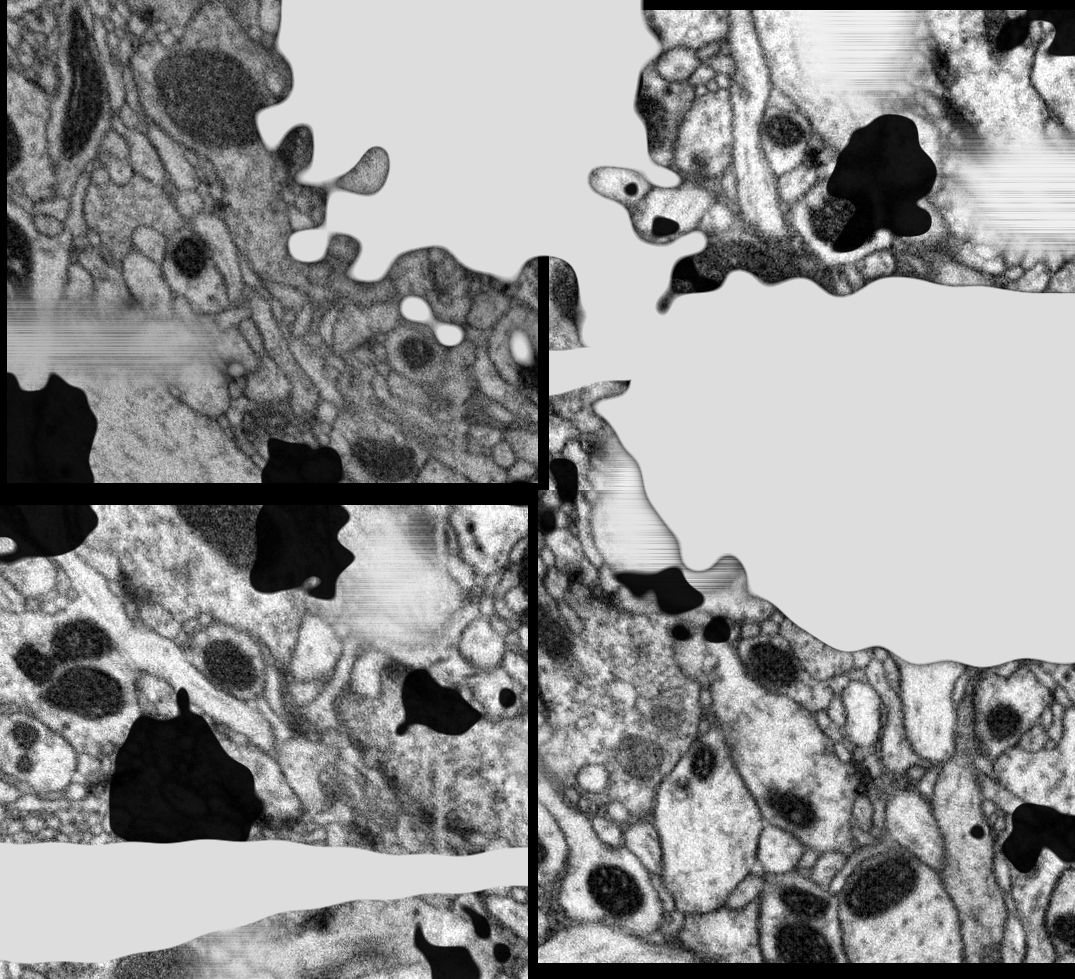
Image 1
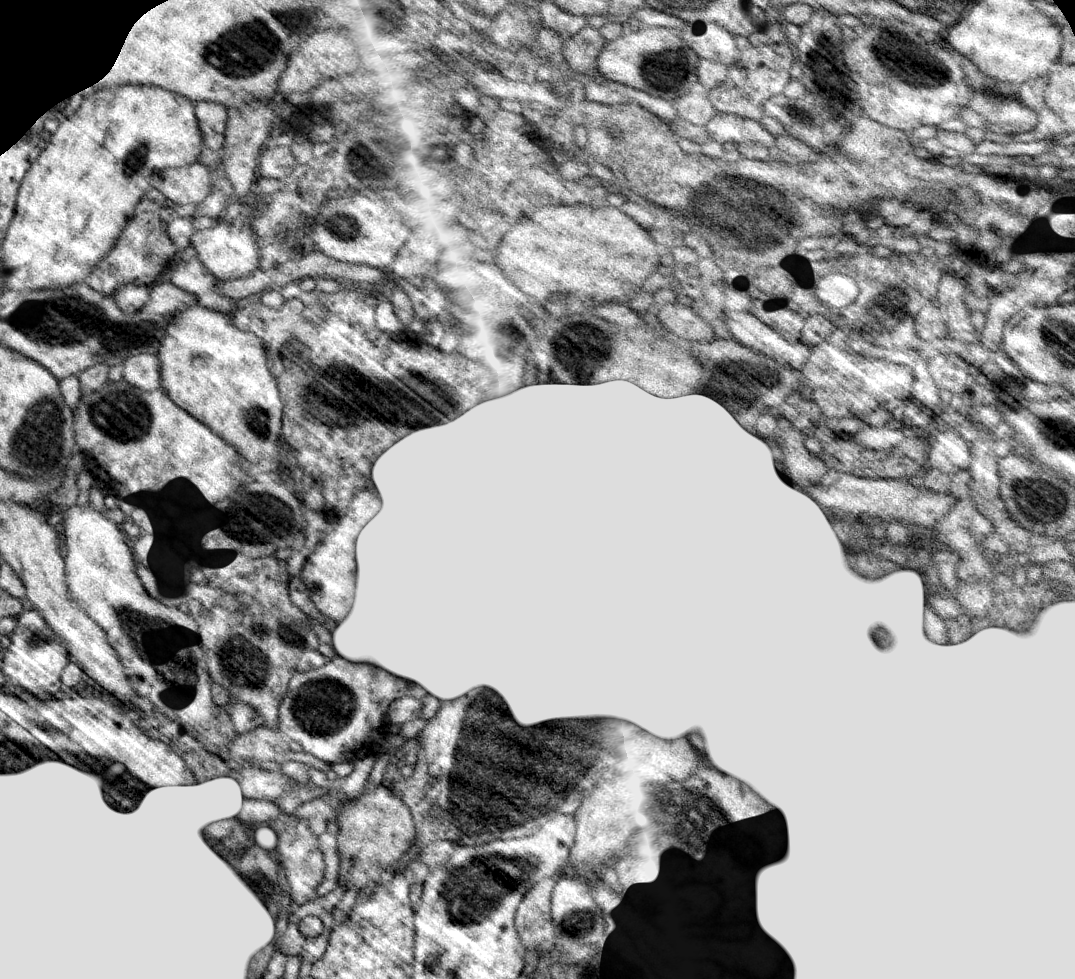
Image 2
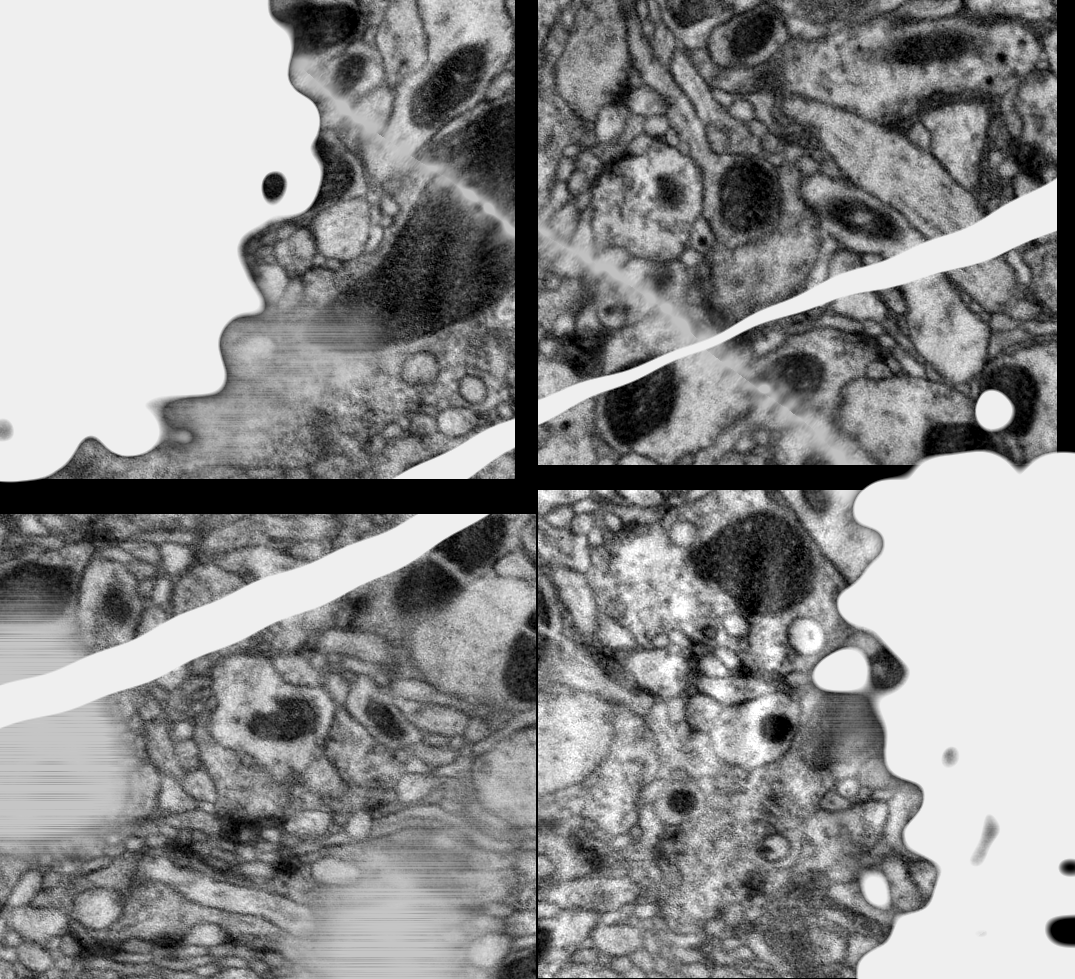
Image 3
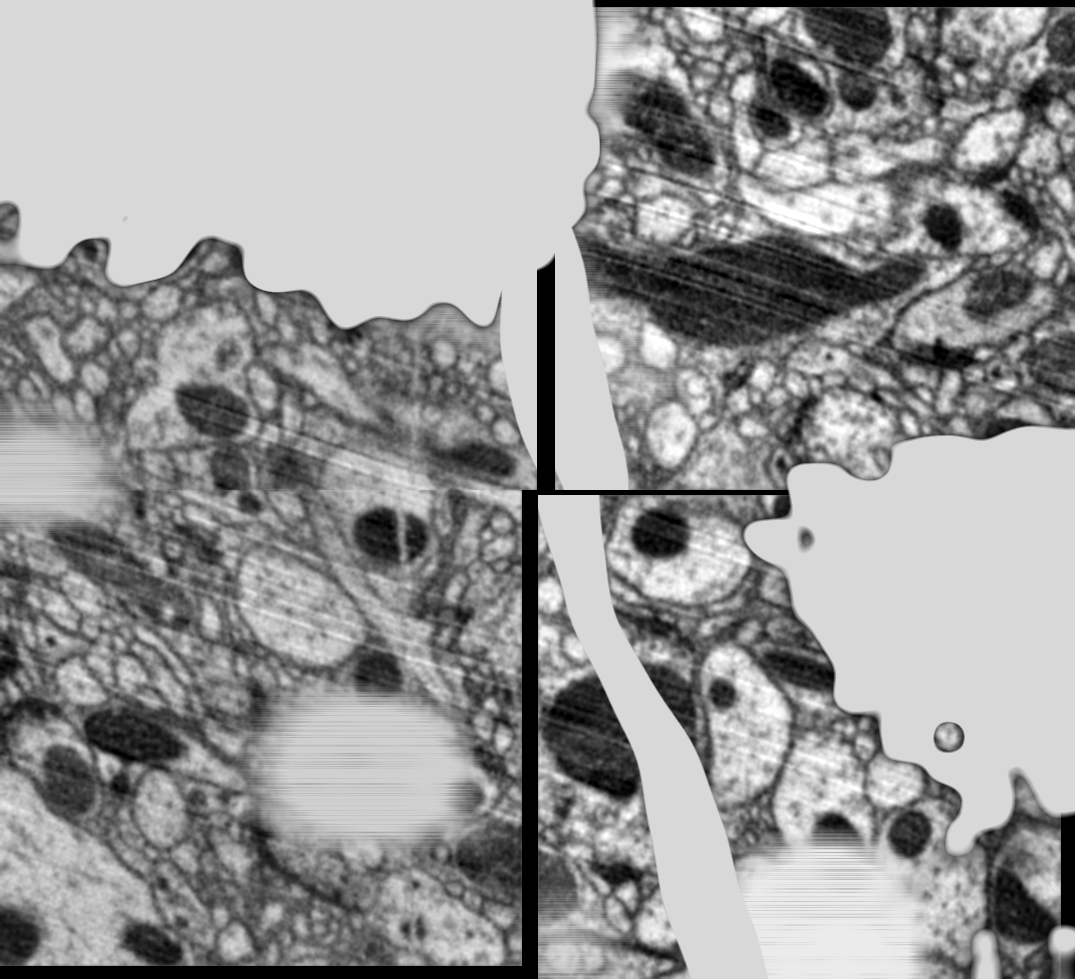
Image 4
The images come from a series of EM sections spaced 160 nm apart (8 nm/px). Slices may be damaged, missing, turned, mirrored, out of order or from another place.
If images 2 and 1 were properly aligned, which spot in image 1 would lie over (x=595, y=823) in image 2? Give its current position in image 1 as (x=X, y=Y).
(x=707, y=197)

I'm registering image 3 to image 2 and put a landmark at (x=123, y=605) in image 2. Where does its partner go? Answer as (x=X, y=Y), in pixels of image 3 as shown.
(x=886, y=242)

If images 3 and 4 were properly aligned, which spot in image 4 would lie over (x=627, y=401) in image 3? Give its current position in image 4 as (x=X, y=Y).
(x=667, y=518)

